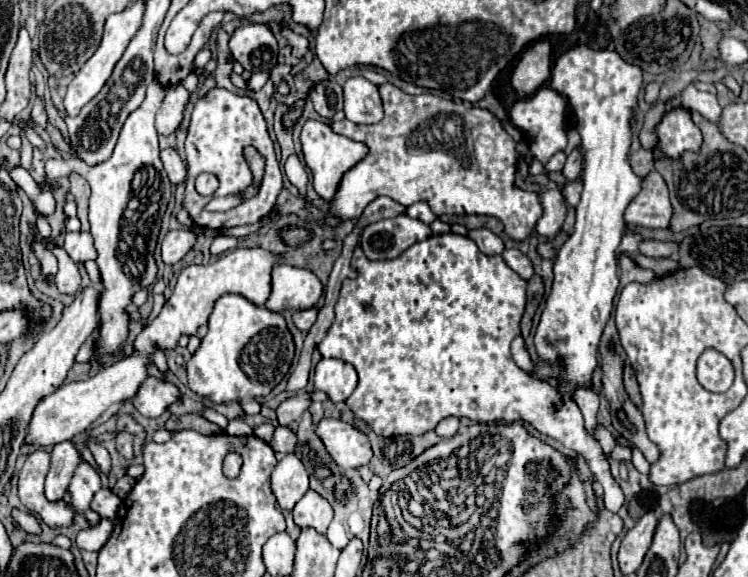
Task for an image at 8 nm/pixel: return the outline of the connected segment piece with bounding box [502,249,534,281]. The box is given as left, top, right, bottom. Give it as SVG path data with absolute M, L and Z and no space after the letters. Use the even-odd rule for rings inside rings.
M506 249L502 257L510 265L510 269L514 269L524 281L530 281L530 277L534 275L534 269L532 269L530 259L524 253L520 253L518 249Z

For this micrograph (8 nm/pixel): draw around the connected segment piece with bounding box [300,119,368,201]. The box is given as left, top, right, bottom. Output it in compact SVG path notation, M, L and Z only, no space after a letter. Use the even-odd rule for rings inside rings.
M308 119L304 123L302 133L300 133L300 143L302 143L302 151L304 151L304 161L312 171L314 189L326 201L330 201L334 197L342 175L348 169L352 169L360 159L364 159L364 155L368 153L368 147L364 143L356 143L356 141L336 133L328 123L314 121L314 119Z

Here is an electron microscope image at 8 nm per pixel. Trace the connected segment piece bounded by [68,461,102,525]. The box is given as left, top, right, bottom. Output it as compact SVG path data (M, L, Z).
M80 461L74 475L72 475L72 481L70 481L70 499L72 499L72 505L92 523L96 525L100 521L100 517L90 511L90 501L94 497L94 493L100 489L100 475L96 471L96 467L92 467L88 461Z

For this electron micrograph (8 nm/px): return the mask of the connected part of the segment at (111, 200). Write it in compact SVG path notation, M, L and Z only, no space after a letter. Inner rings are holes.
M152 81L146 89L142 105L128 115L120 131L114 153L108 161L88 167L82 159L48 159L46 177L56 179L68 173L80 173L92 187L90 197L90 231L98 251L98 267L102 273L102 293L98 315L102 319L102 335L96 345L96 355L122 355L120 345L128 335L126 305L140 287L150 287L156 281L154 249L160 231L160 221L172 197L172 183L162 167L158 133L154 127L156 109L162 105L164 87Z

